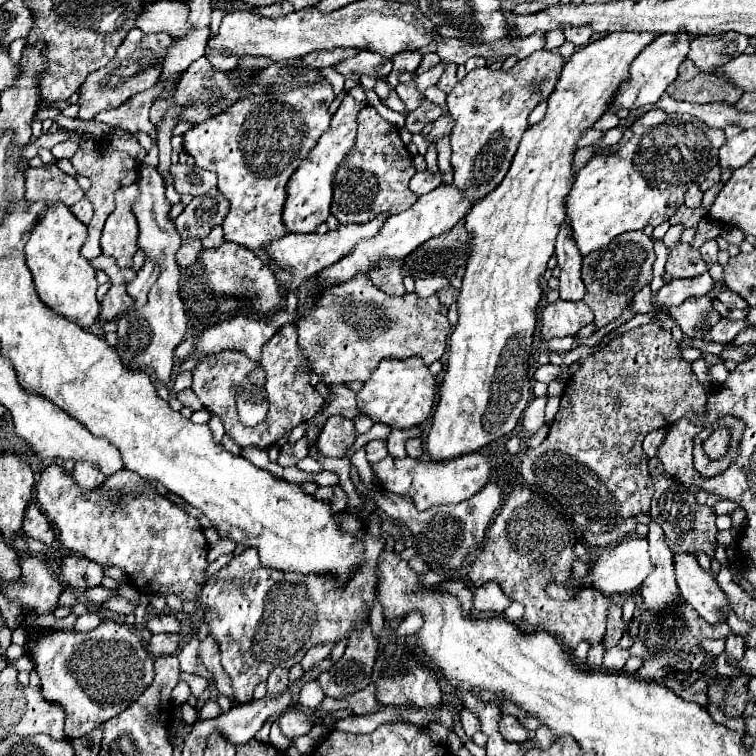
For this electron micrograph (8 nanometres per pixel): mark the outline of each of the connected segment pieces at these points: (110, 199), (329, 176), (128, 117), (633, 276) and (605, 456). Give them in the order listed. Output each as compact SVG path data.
M106 145L90 151L90 153L84 153L84 151L78 151L72 159L72 165L74 169L80 173L80 175L86 175L90 181L92 181L92 187L90 191L86 193L86 199L94 205L94 217L92 221L88 223L88 241L84 243L82 247L82 255L86 259L94 259L102 253L100 249L100 233L102 233L102 227L104 227L108 215L112 213L114 209L114 191L120 189L122 185L130 185L130 183L136 183L138 179L138 162L136 159L132 159L130 155L124 155L122 159L122 151L116 151L116 149L110 149Z
M360 85L350 89L344 95L336 115L332 117L330 129L324 133L324 137L320 137L316 147L308 153L308 157L300 163L300 167L290 177L290 181L286 185L286 201L284 201L284 209L282 209L282 221L290 233L312 233L318 229L320 223L324 223L328 219L334 173L336 173L336 167L340 165L340 161L348 155L348 151L356 143L356 115L366 105L368 105L368 101L366 101L364 89Z
M157 83L152 89L148 91L142 91L134 97L130 97L124 105L120 105L118 109L114 111L102 111L96 115L96 121L102 121L110 127L120 127L120 129L126 129L130 133L136 133L136 131L144 131L150 135L150 139L154 141L154 146L147 152L147 156L142 162L142 165L148 165L157 167L159 161L159 150L157 148L158 131L152 123L150 123L150 105L154 101L154 97L158 93L162 92L164 85Z
M628 231L600 251L592 251L582 259L582 281L586 285L584 303L594 313L594 325L606 327L622 315L632 297L652 281L652 265L656 261L654 243L644 231Z
M648 323L644 327L636 327L636 329L630 329L626 331L624 335L612 339L602 351L598 351L596 355L592 357L586 357L582 359L582 367L578 373L574 373L566 387L564 387L564 395L562 395L562 403L560 403L560 409L550 425L550 433L548 437L540 443L540 447L536 449L526 449L524 457L522 457L522 465L520 465L520 473L524 477L524 481L528 485L538 485L540 489L544 489L546 493L550 493L562 507L564 511L572 517L572 521L576 523L580 535L584 537L586 545L590 549L596 549L596 547L606 547L606 545L612 545L616 541L620 541L624 535L628 533L634 533L636 531L636 523L638 523L638 515L640 513L648 513L650 511L650 501L652 501L652 495L654 495L654 483L652 483L652 477L648 473L648 457L646 453L642 451L642 439L654 431L654 429L666 429L675 421L680 421L680 419L688 419L690 423L698 425L698 423L704 423L704 417L706 417L706 391L702 385L696 385L696 375L690 367L688 361L684 361L680 357L680 347L672 341L672 335L670 331L662 331L658 323Z

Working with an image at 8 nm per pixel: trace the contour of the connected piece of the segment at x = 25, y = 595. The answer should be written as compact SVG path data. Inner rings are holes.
M22 555L20 563L24 579L4 583L2 593L12 601L20 601L26 611L34 611L36 615L54 611L58 597L64 591L54 563L44 563L40 557L32 555Z

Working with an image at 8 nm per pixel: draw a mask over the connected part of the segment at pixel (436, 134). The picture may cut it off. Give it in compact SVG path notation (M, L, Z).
M438 117L434 121L434 127L430 131L430 135L426 137L428 143L436 143L438 139L442 139L444 135L448 135L452 131L452 117Z

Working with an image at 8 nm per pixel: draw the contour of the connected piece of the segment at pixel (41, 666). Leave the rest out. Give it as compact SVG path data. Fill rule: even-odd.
M104 620L88 633L74 631L50 631L48 635L40 635L36 629L28 629L28 653L34 661L34 669L42 679L42 697L50 703L62 705L66 713L66 737L76 739L90 733L94 727L100 727L108 719L122 713L132 701L136 701L144 689L154 679L154 663L148 651L142 647L140 637L128 625L120 625Z

